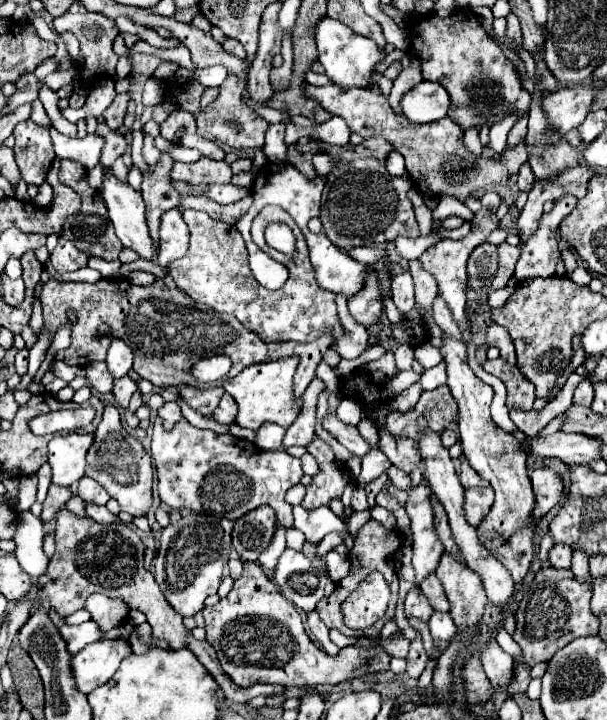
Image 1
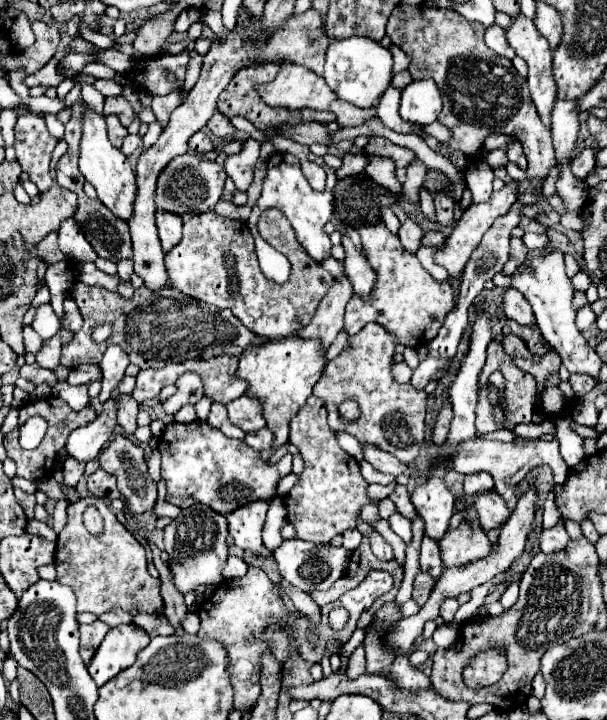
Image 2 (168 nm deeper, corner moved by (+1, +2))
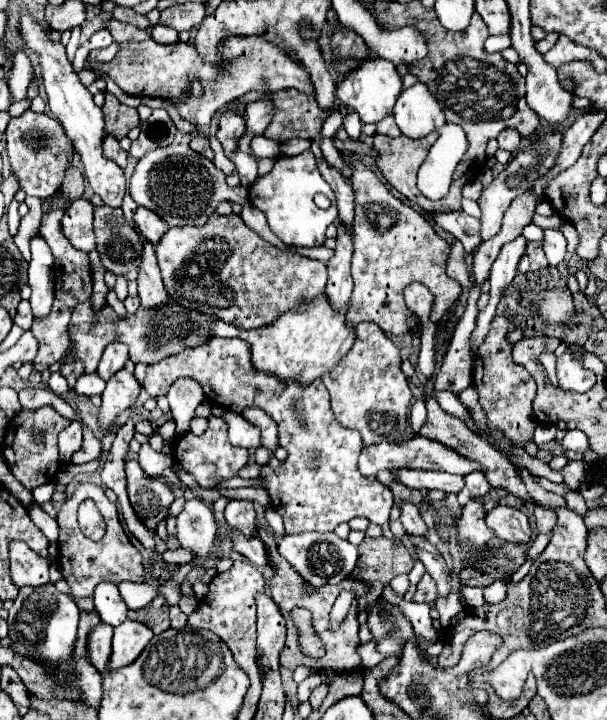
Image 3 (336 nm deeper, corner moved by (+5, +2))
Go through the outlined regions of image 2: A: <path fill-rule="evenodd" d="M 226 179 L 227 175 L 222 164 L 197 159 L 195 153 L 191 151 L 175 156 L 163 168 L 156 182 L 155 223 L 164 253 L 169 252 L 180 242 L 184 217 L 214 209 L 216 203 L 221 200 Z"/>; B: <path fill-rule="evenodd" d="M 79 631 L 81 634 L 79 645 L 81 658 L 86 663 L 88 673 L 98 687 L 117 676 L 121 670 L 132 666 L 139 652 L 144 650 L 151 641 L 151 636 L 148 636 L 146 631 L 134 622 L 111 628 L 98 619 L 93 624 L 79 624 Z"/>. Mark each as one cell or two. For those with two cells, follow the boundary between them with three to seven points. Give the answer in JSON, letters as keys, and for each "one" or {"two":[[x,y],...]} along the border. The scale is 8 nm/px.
{"A":{"two":[[157,209],[164,209],[183,218]]},"B":{"two":[[111,628],[96,648],[88,665]]}}

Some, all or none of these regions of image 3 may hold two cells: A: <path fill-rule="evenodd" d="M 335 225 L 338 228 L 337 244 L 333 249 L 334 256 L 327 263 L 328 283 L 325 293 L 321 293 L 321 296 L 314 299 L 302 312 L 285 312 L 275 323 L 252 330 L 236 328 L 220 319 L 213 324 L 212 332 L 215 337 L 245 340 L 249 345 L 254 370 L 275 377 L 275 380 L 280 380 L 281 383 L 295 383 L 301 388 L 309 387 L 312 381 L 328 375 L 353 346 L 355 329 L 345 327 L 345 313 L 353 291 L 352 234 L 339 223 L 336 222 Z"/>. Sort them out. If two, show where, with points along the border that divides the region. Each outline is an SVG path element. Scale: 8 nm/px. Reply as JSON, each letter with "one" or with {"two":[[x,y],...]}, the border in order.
{"A":{"two":[[325,293],[326,301],[333,308],[338,310],[346,307]]}}

